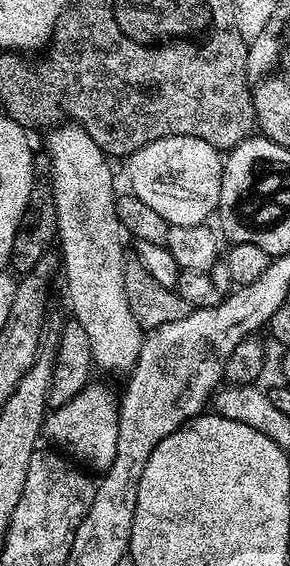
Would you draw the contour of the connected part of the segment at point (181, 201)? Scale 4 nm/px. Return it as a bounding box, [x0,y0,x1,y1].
[127,136,222,226]

